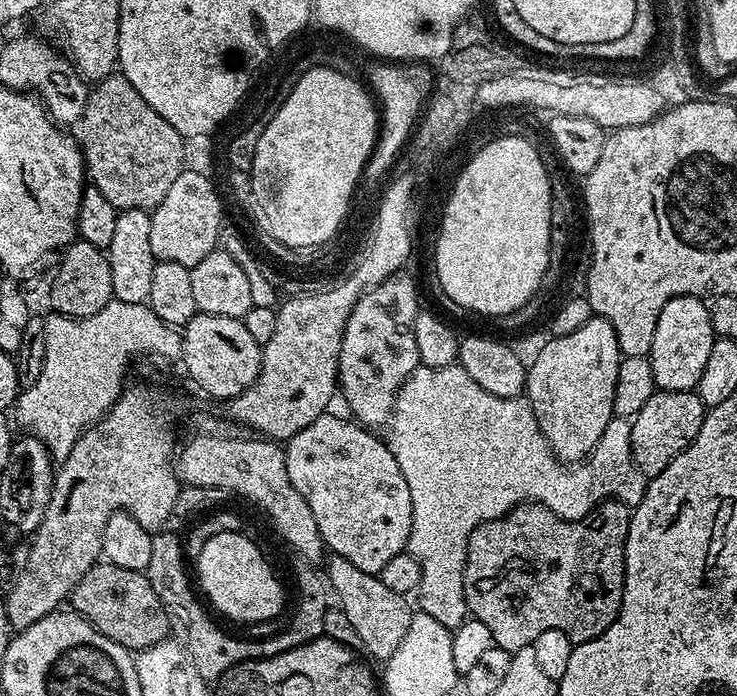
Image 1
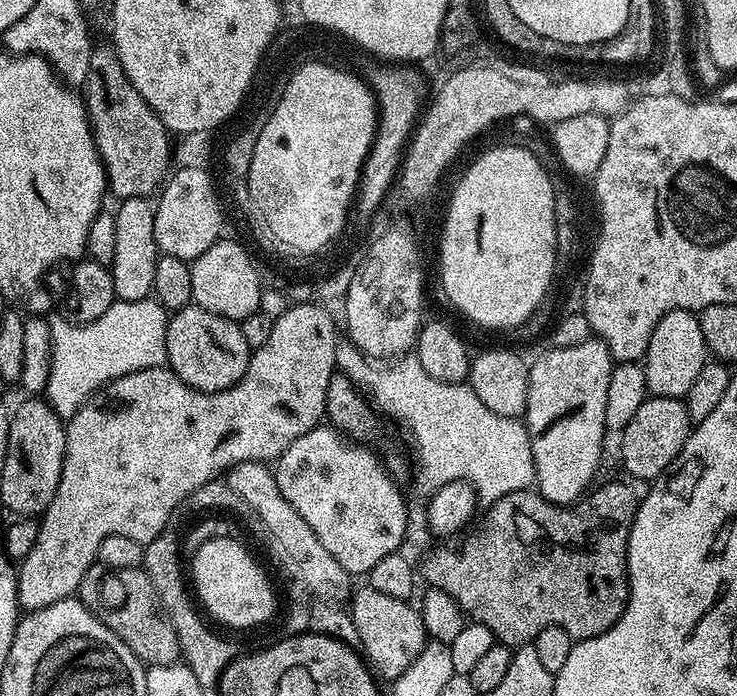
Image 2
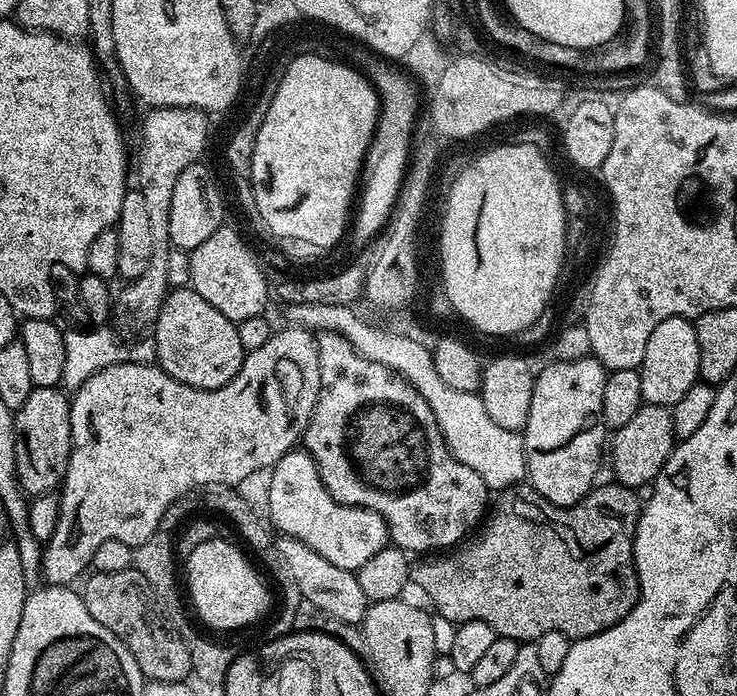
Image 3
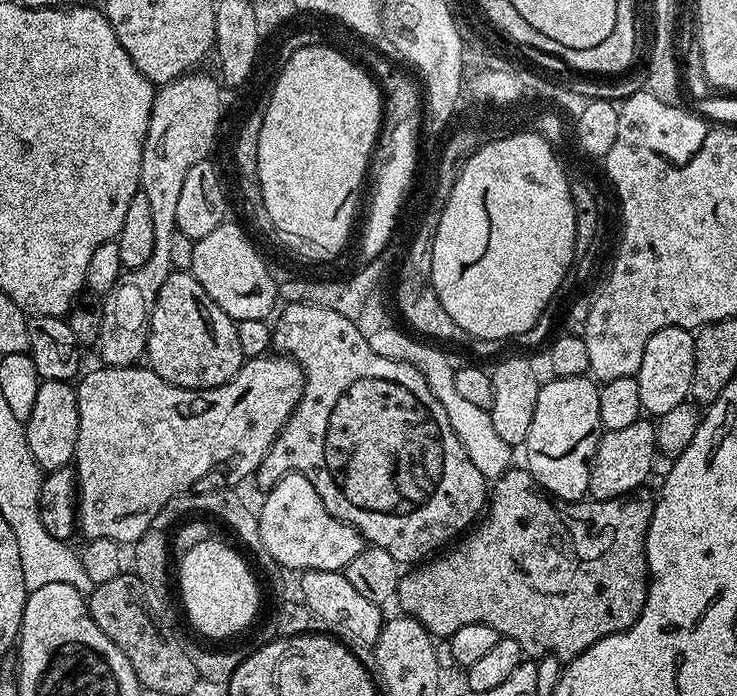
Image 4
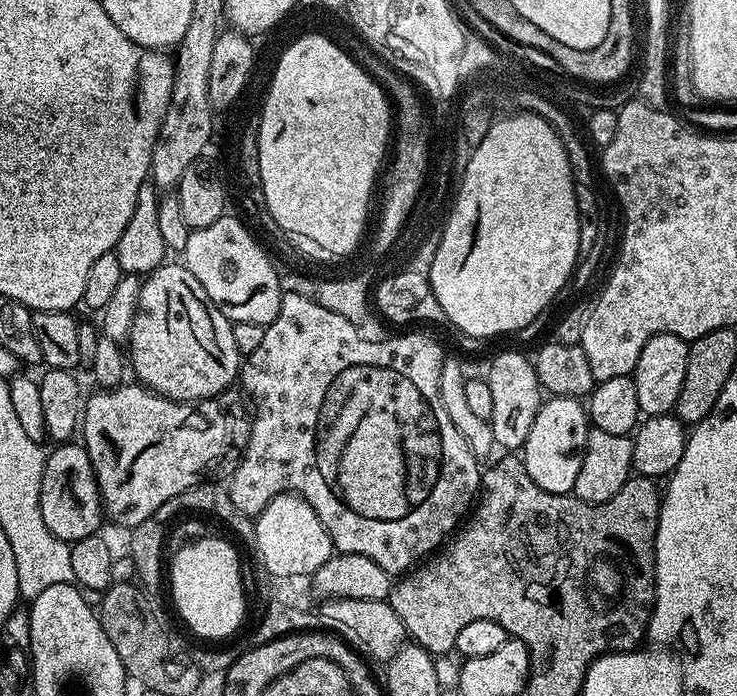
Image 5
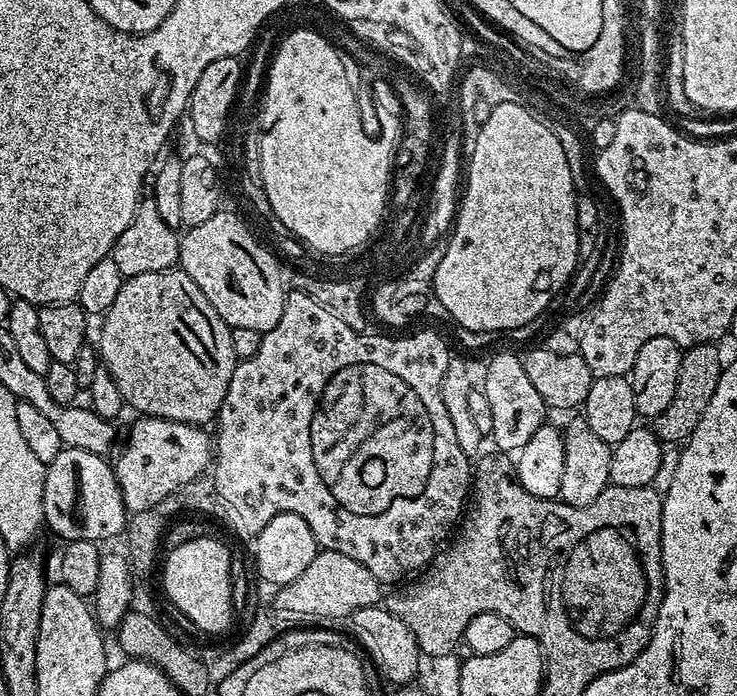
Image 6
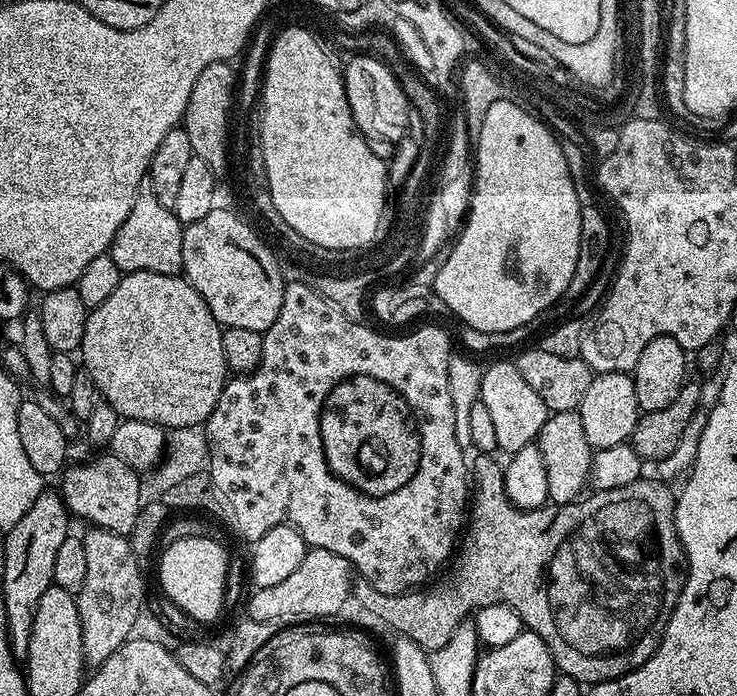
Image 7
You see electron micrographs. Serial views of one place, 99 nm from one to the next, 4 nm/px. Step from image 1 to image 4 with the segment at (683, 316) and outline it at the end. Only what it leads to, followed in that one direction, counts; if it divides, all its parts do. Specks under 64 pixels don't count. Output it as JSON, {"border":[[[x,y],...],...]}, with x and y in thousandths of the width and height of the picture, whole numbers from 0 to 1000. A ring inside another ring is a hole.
{"border":[[[900,471],[877,491],[877,503],[871,503],[871,526],[864,532],[862,542],[866,549],[868,585],[881,599],[894,601],[909,595],[915,583],[935,573],[944,524],[943,496],[943,481],[932,471]]]}

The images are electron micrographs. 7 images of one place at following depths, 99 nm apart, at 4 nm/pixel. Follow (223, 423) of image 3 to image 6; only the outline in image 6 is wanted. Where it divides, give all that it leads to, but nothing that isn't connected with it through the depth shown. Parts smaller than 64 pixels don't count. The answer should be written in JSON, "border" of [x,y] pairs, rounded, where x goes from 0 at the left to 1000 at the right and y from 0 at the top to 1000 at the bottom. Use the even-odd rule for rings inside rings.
{"border":[[[190,598],[186,605],[174,621],[163,657],[155,661],[160,698],[175,737],[212,730],[220,716],[278,682],[290,655],[289,634],[275,614],[213,598]]]}

